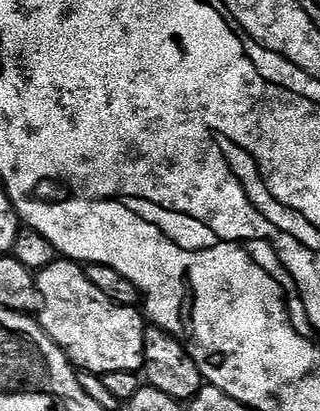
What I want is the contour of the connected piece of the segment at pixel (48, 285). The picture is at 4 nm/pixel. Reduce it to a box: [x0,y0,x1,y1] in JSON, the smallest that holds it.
[35,258,145,375]

